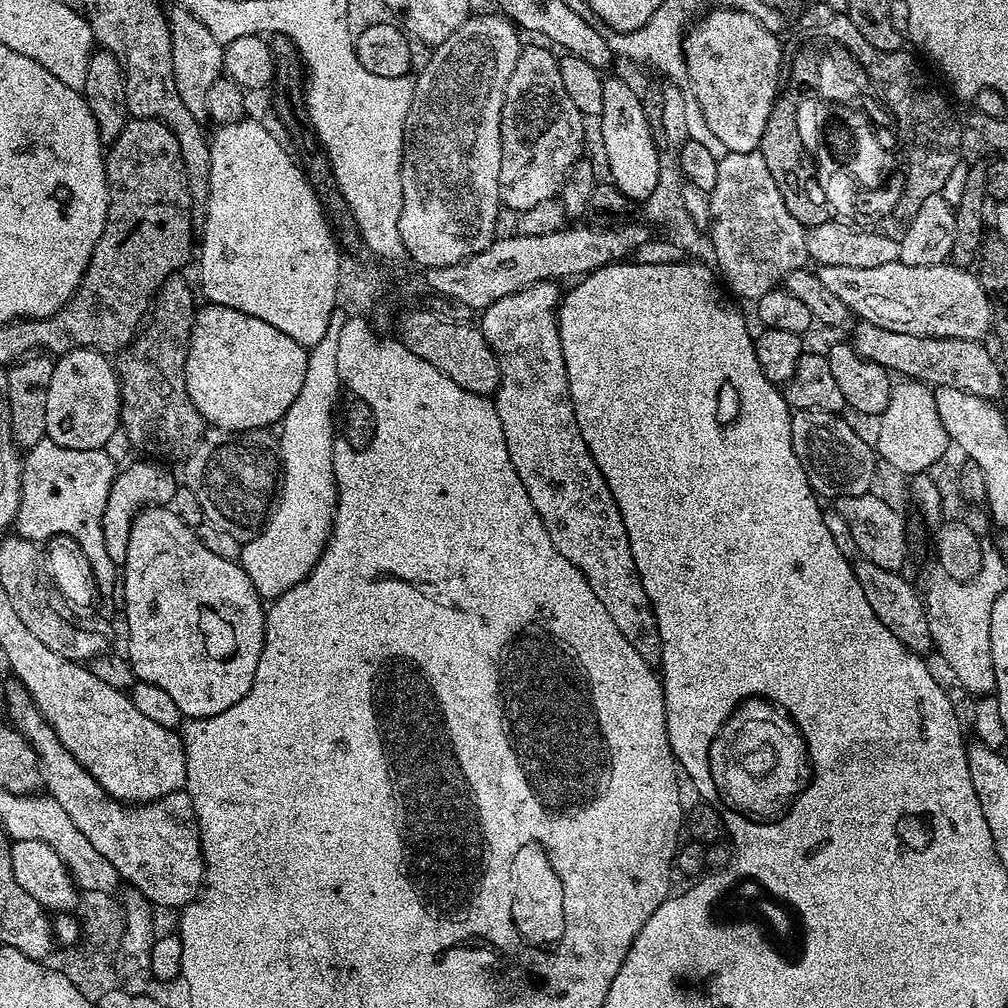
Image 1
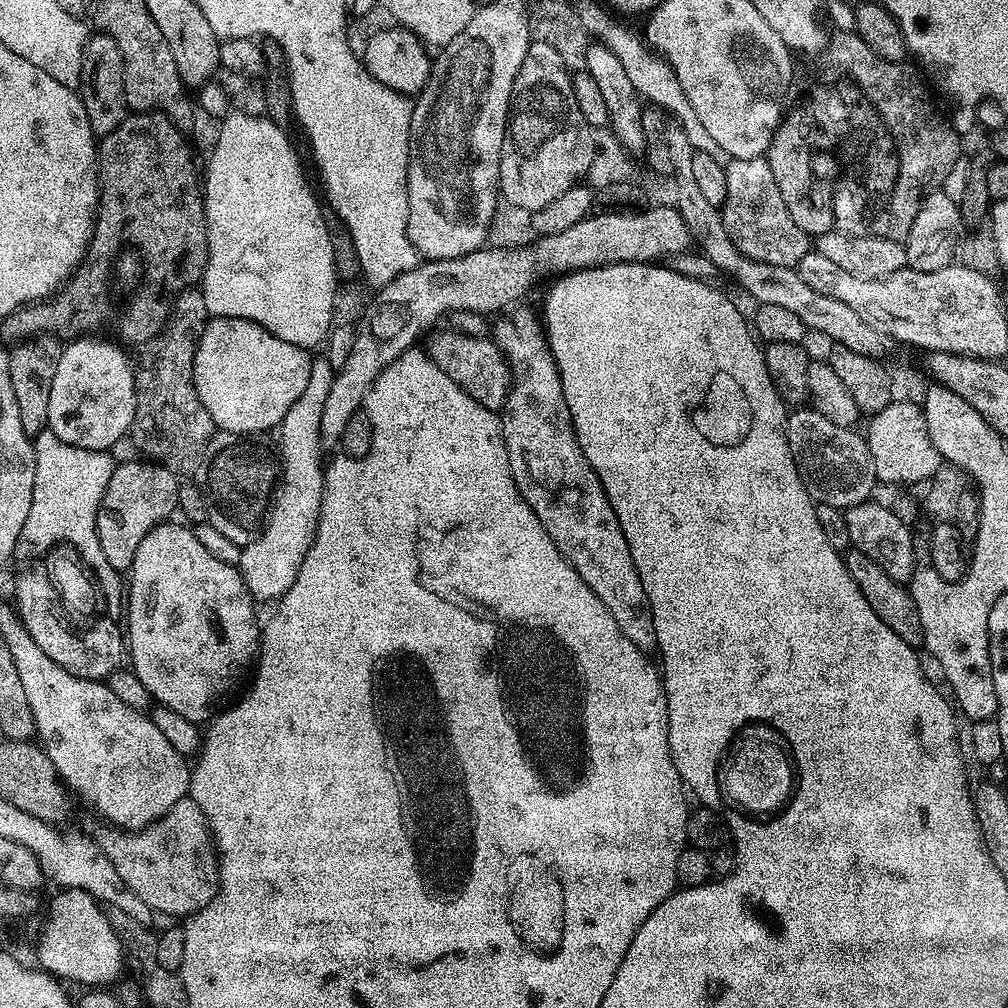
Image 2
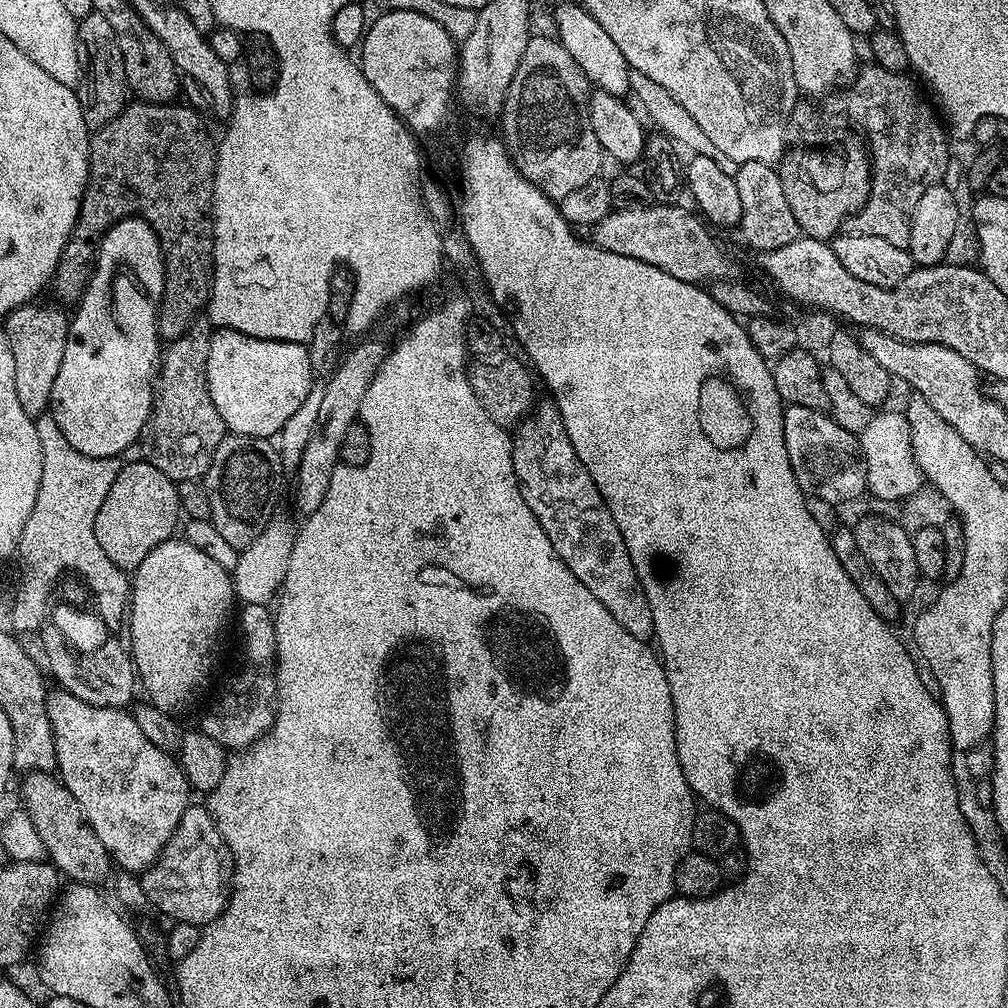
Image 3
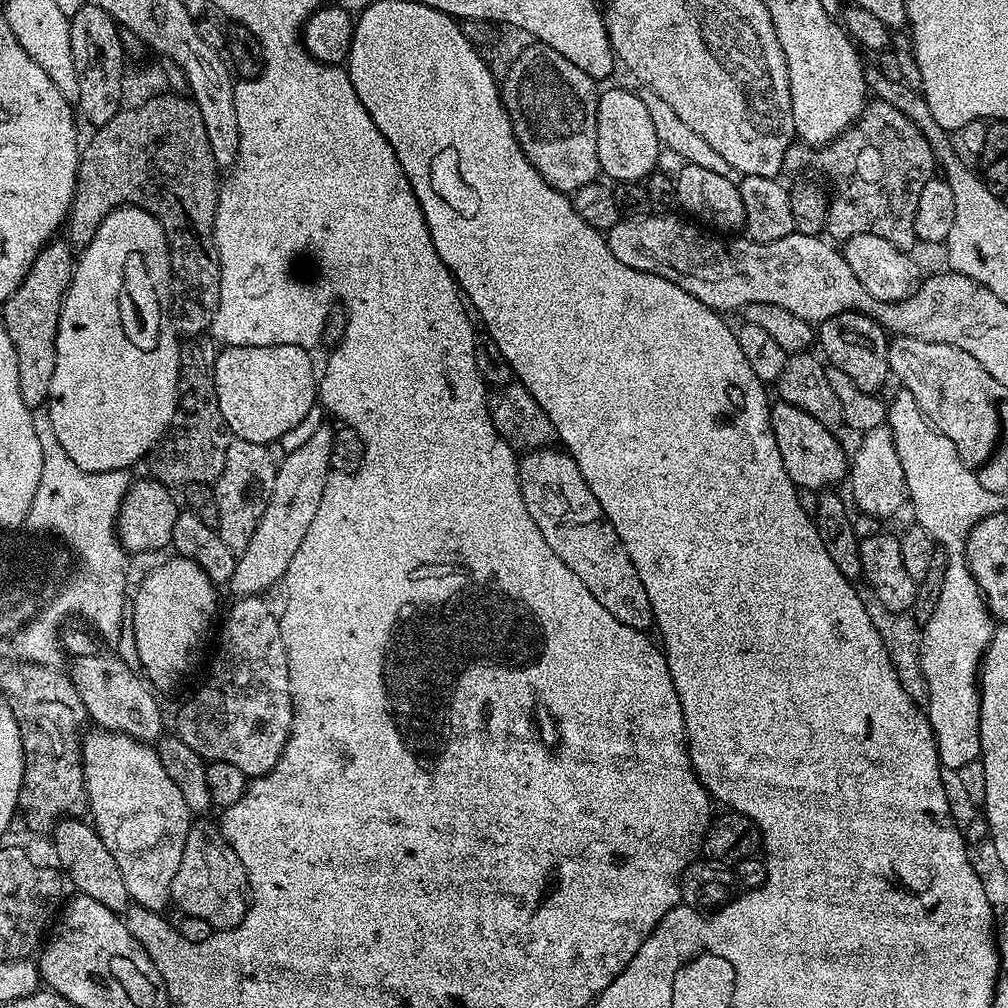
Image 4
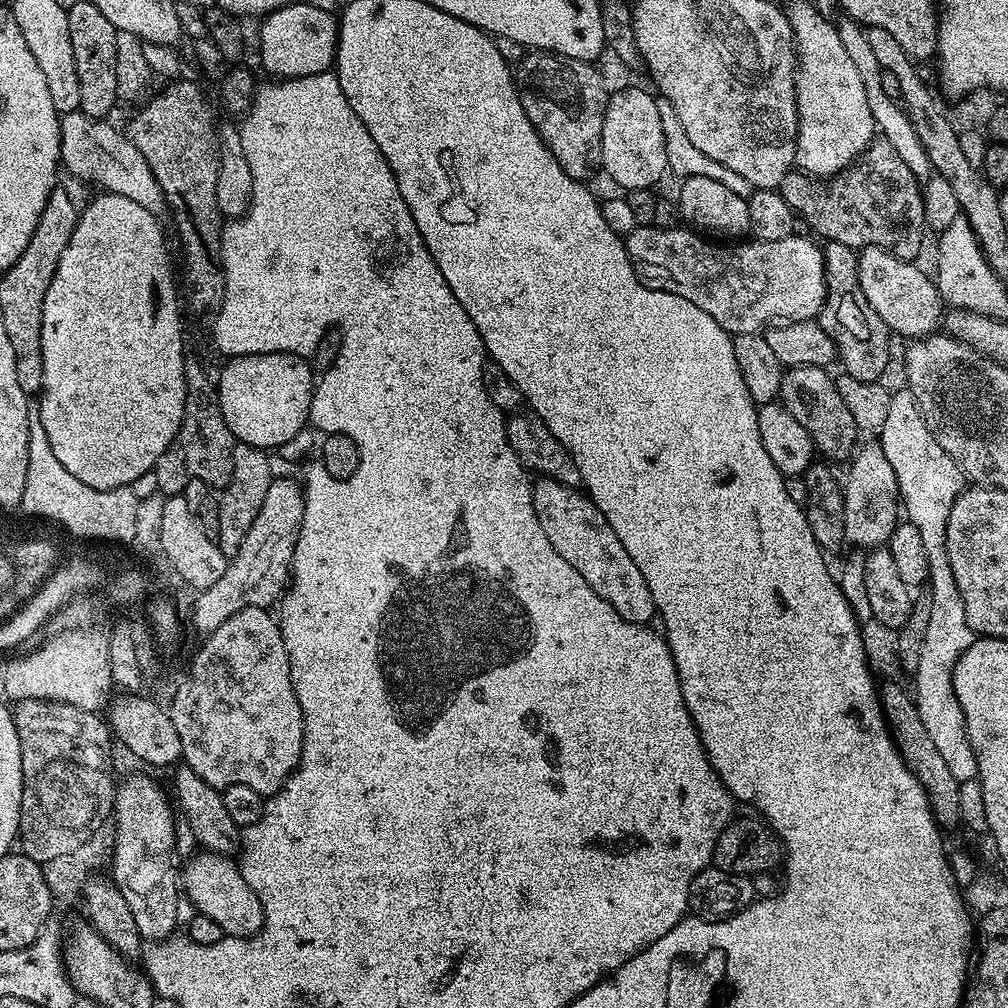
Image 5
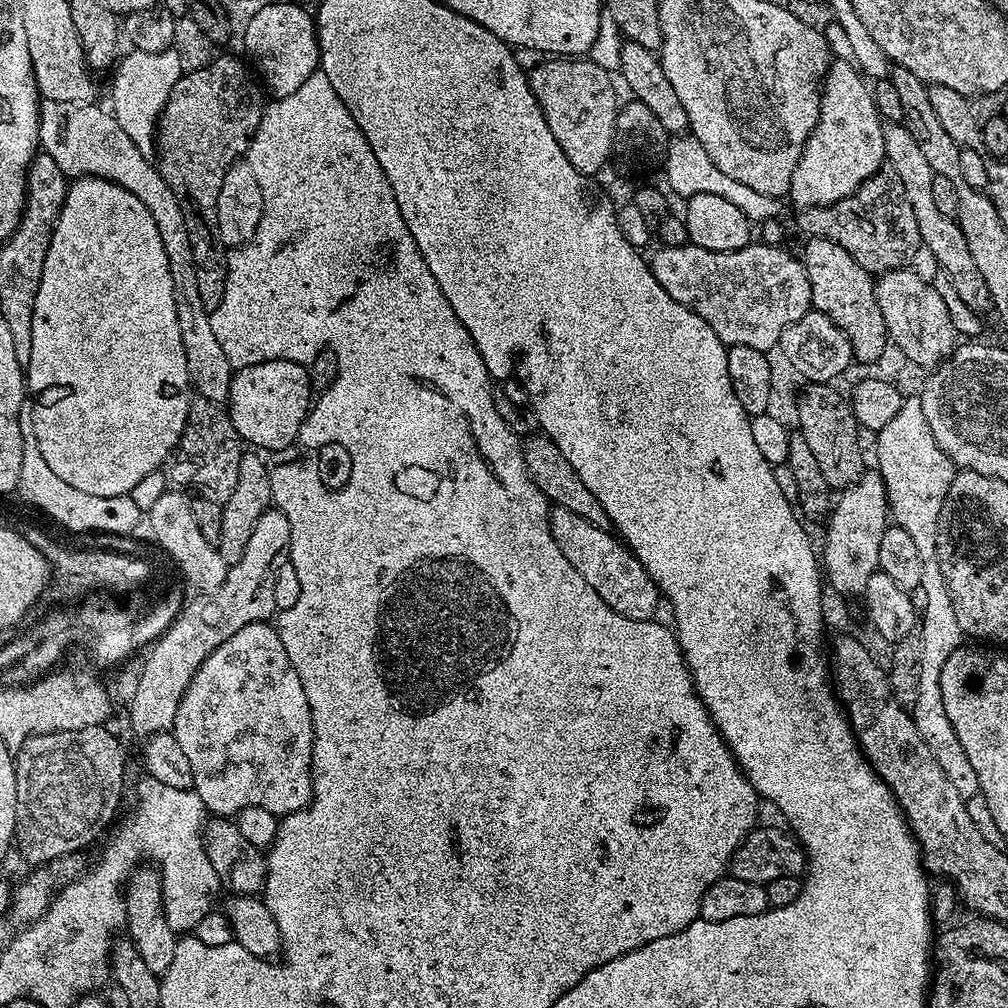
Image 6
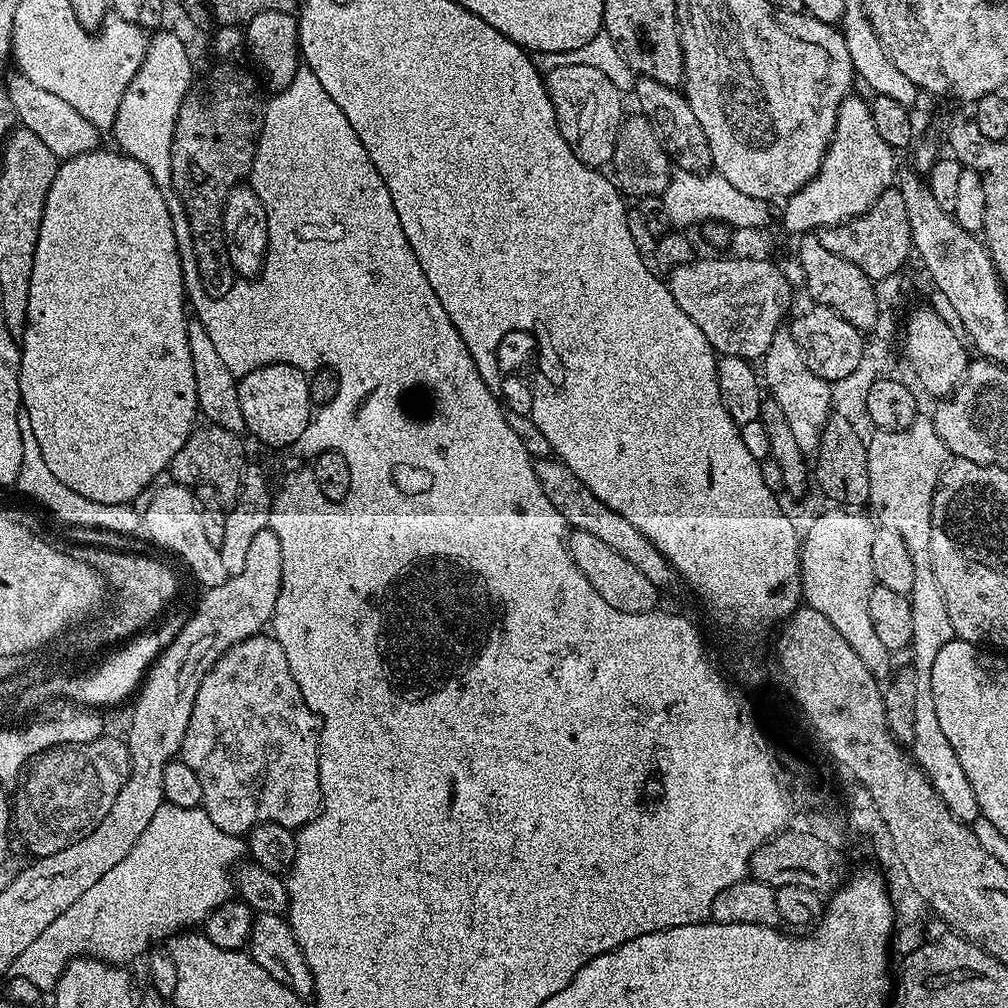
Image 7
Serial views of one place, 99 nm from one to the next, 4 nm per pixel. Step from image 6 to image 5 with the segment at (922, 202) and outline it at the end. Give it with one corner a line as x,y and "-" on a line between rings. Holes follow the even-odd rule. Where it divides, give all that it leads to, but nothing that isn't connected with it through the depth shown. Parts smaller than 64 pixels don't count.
841,15
839,19
835,21
836,29
842,38
842,46
845,48
846,54
850,54
854,66
858,66
858,75
862,78
862,86
866,86
870,114
874,118
879,135
886,142
890,142
890,146
894,146
894,150
898,150
898,158
902,158
902,162
906,162
906,166
910,166
910,170
917,180
921,182
927,180
929,176
933,175
932,163
926,158
926,150
922,150
922,142
910,122
908,113
897,100
888,97
883,92
881,68
878,66
878,58
874,58
874,53
870,51
870,45
866,42
864,28
850,16

